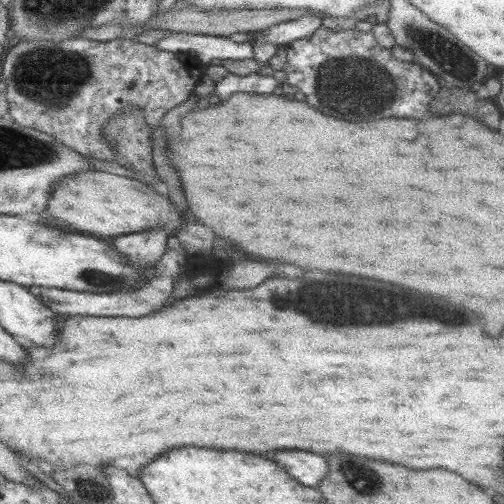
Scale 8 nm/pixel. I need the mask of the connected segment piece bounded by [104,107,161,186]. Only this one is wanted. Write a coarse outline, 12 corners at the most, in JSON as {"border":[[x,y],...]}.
{"border":[[129,107],[106,124],[104,137],[133,179],[159,186],[151,129]]}

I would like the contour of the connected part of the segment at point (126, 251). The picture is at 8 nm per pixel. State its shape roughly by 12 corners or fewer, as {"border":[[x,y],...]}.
{"border":[[167,227],[122,234],[114,247],[138,269],[155,268]]}

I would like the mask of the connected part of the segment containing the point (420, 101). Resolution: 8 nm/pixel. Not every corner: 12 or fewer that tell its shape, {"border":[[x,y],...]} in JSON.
{"border":[[372,31],[288,46],[286,82],[329,116],[425,118],[443,82]]}

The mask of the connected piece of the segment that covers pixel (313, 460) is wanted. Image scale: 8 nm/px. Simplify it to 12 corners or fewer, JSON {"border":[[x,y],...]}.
{"border":[[278,450],[281,462],[305,486],[319,487],[330,460],[307,450]]}

